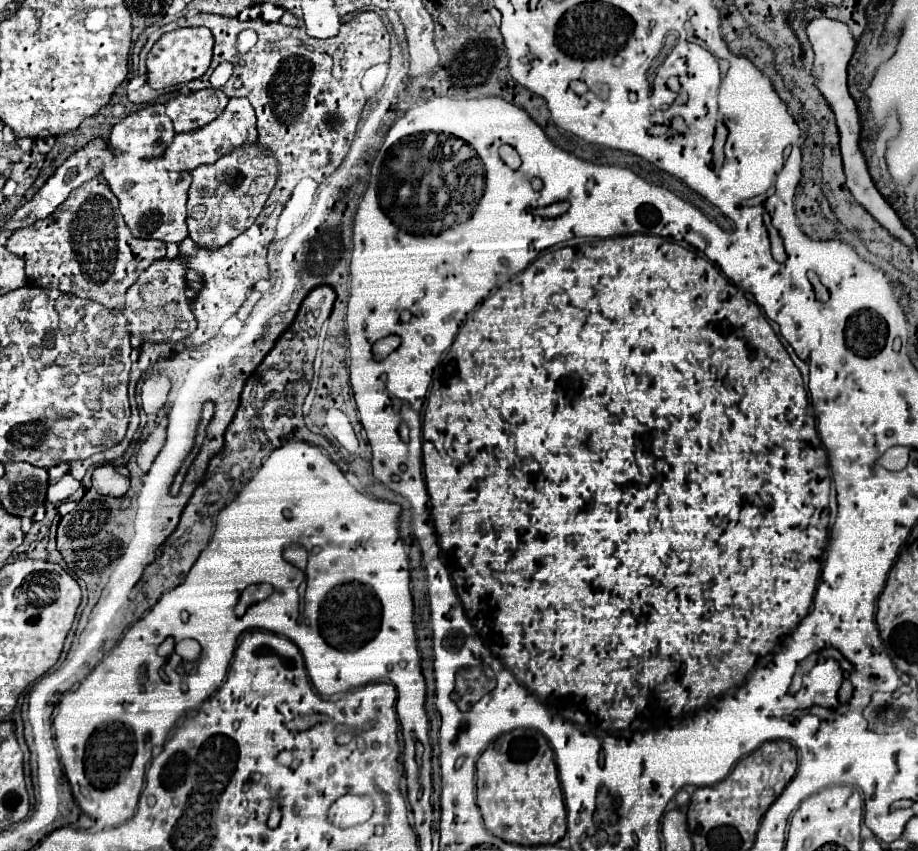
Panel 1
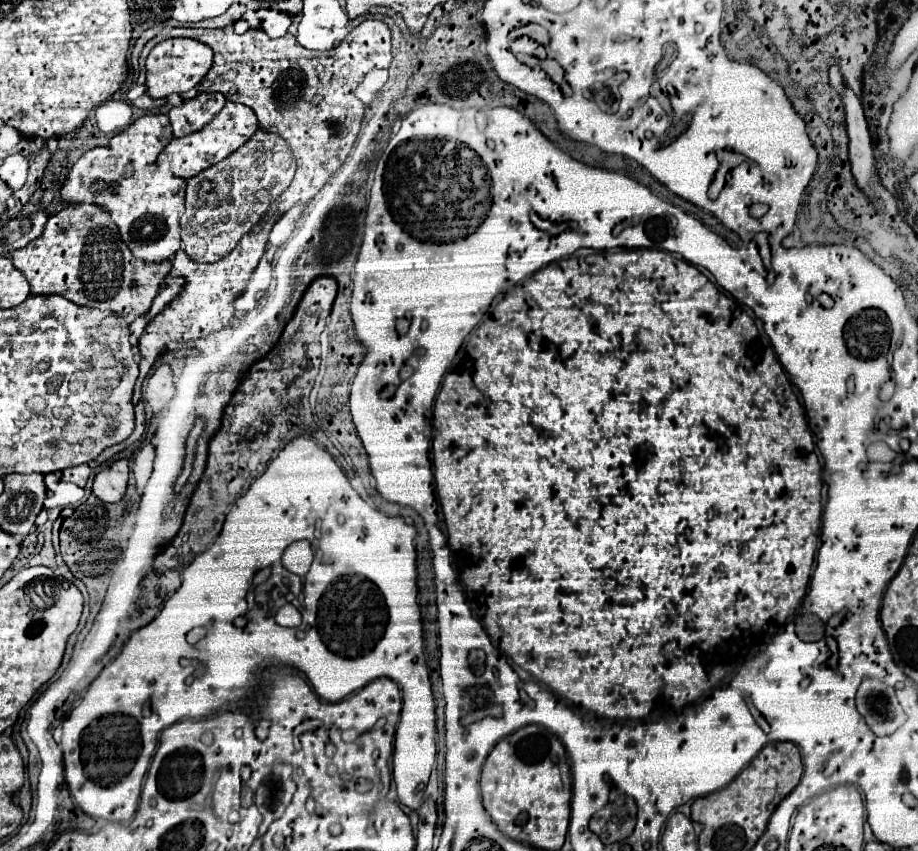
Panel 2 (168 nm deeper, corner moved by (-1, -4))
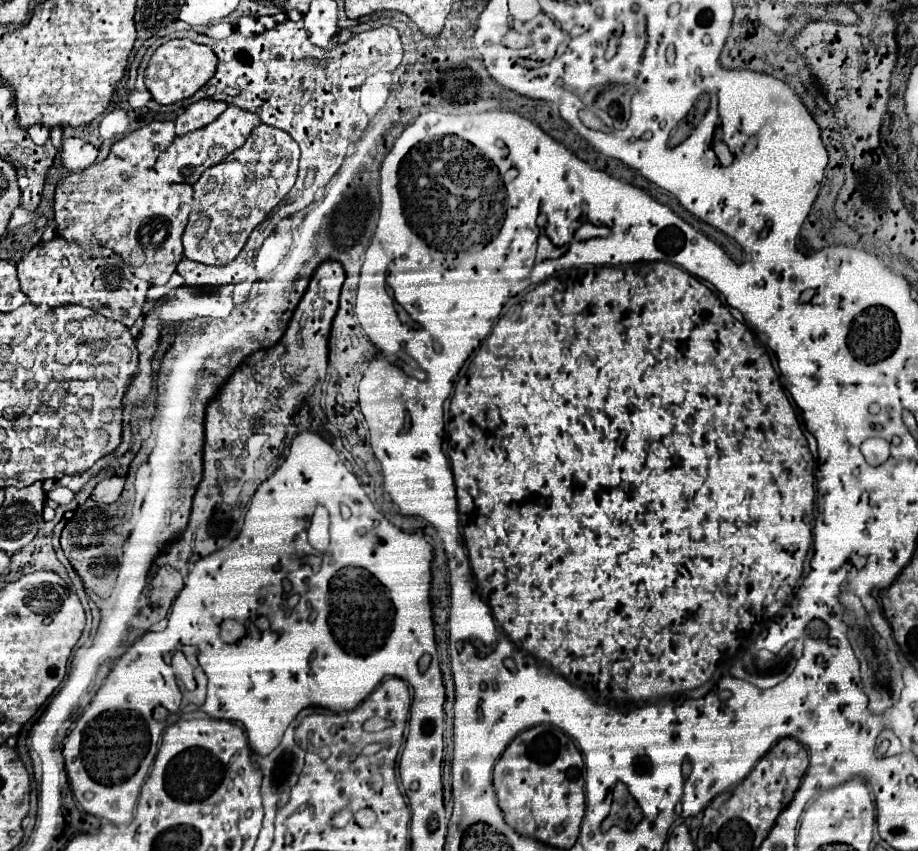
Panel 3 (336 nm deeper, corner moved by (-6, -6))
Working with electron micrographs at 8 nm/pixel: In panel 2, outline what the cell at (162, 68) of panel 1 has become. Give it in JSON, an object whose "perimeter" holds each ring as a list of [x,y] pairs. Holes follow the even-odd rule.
{"perimeter":[[[165,39],[155,45],[147,57],[147,95],[153,99],[167,97],[171,93],[185,93],[193,89],[211,69],[213,65],[213,51],[195,39]]]}

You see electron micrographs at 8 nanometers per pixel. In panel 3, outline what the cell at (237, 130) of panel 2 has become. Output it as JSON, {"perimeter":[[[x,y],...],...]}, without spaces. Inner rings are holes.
{"perimeter":[[[230,105],[216,121],[212,121],[210,125],[188,133],[184,137],[176,137],[172,141],[172,145],[160,153],[154,169],[170,183],[196,183],[200,179],[200,175],[212,167],[218,165],[220,161],[226,159],[226,155],[230,155],[232,151],[236,151],[238,147],[244,145],[244,141],[248,139],[248,135],[252,133],[254,127],[258,127],[262,121],[260,117],[256,117],[250,111],[244,111],[236,105]]]}

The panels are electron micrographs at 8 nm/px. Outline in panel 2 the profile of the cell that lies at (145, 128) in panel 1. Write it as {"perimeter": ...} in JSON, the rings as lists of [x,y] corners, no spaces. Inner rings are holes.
{"perimeter":[[[145,115],[115,135],[109,141],[109,149],[133,163],[147,165],[155,163],[157,155],[171,139],[173,131],[167,115]]]}

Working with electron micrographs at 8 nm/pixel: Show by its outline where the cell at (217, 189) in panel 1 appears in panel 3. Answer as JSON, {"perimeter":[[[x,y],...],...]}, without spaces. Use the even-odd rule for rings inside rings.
{"perimeter":[[[258,125],[246,139],[244,147],[240,147],[240,151],[234,151],[230,157],[236,161],[224,161],[224,163],[218,163],[216,167],[210,167],[208,171],[202,173],[200,181],[192,185],[194,205],[182,237],[184,255],[204,265],[228,265],[242,251],[254,227],[258,227],[266,219],[266,215],[294,187],[294,181],[298,175],[298,163],[300,163],[300,149],[286,131],[274,129],[270,125]]]}

